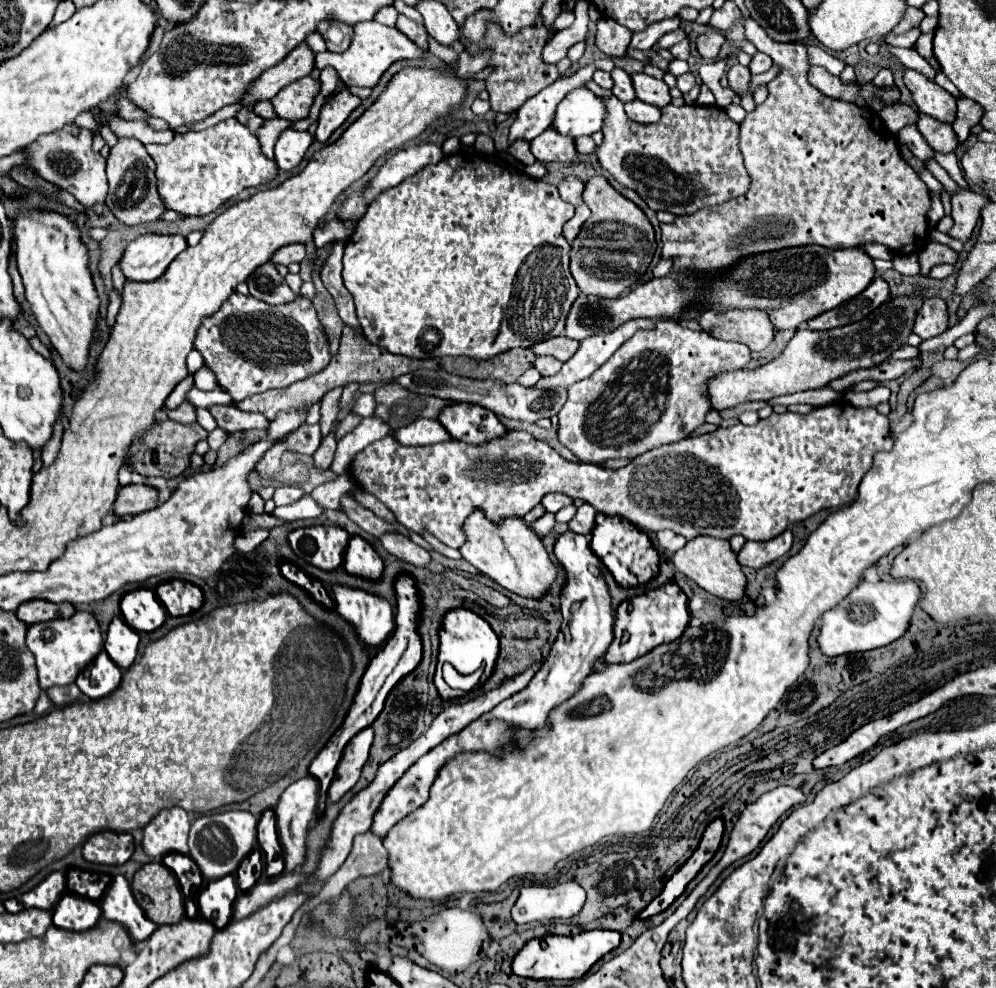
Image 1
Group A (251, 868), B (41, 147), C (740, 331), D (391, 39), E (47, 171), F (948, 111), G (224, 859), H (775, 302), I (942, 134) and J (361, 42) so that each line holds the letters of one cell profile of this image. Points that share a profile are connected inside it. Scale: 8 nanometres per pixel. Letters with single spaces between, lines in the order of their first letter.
A
B E
C
D J
F
G
H
I

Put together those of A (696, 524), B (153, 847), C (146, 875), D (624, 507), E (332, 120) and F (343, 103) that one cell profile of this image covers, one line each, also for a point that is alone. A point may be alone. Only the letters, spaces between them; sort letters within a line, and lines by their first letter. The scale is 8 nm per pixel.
A D
B
C
E F

